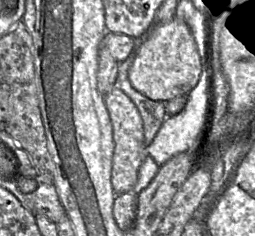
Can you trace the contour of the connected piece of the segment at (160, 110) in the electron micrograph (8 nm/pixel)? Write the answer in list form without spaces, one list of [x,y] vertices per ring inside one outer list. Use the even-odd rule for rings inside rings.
[[[147,30],[139,38],[134,38],[133,52],[119,63],[116,87],[121,89],[136,105],[143,120],[144,137],[146,145],[150,145],[167,117],[165,102],[152,100],[137,91],[131,84],[128,73],[141,45],[151,35]]]

